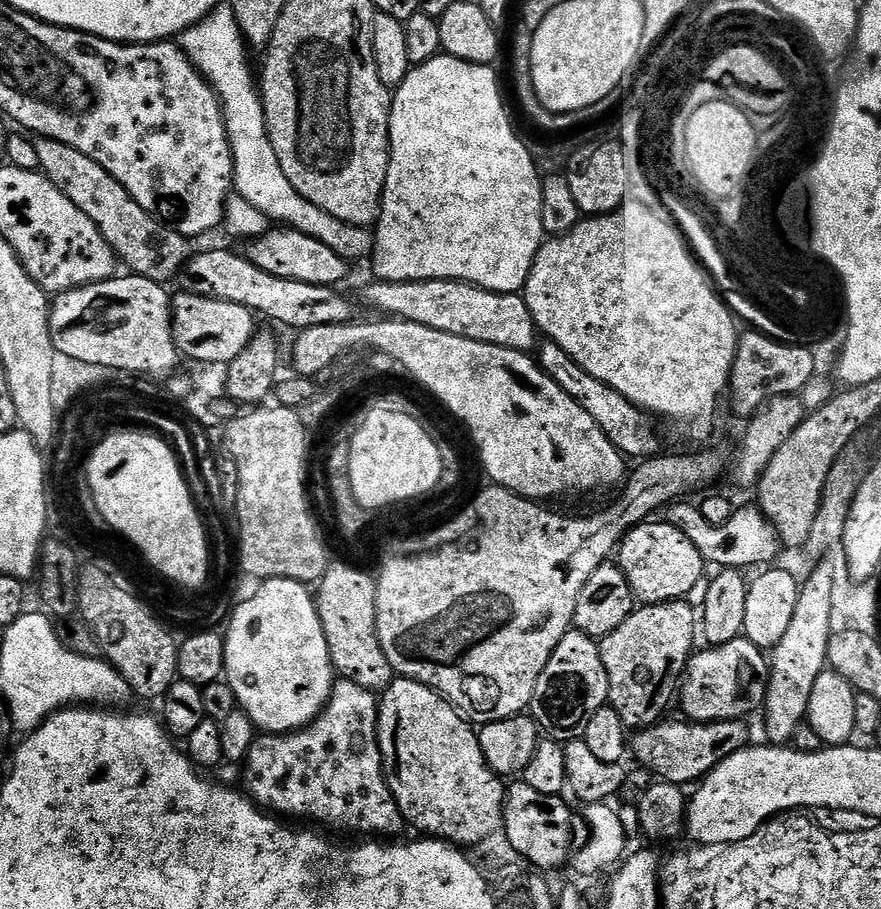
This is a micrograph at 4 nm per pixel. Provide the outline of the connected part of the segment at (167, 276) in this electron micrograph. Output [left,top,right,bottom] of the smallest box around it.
[35,138,186,282]

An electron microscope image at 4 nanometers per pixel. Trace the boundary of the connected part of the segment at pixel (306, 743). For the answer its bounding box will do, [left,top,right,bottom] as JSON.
[242,678,406,838]

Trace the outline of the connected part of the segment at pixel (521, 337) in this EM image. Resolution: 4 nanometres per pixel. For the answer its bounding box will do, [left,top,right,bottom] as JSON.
[364,280,538,353]

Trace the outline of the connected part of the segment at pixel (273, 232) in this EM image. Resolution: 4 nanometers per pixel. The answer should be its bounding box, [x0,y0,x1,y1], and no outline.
[242,226,349,288]

